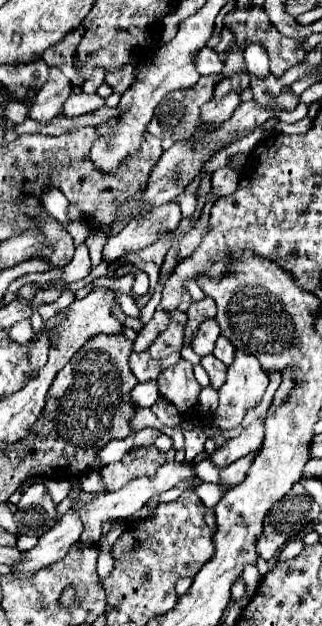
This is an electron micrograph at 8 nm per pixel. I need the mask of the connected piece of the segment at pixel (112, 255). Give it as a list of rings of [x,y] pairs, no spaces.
[[[177,201],[149,207],[142,205],[141,213],[135,217],[127,227],[123,227],[117,235],[107,239],[107,245],[103,247],[103,263],[113,263],[119,257],[125,257],[129,253],[135,253],[139,249],[145,249],[157,241],[161,233],[173,231],[179,227],[183,215]]]

